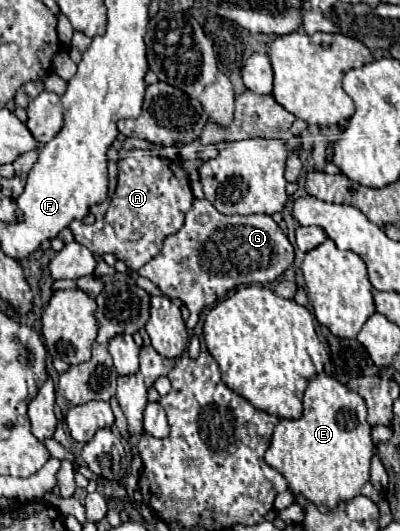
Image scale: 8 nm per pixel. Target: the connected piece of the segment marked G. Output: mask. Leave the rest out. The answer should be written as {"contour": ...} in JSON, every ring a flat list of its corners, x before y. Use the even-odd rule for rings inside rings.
{"contour":[[195,200,183,228,165,238,163,250,139,270,139,276,155,282,163,296,179,298,191,312,187,328,193,330,205,306,213,306,231,288,241,284,273,282,293,264,293,258,291,242,271,216,225,216,209,200],[209,246,215,246,215,250]]}

